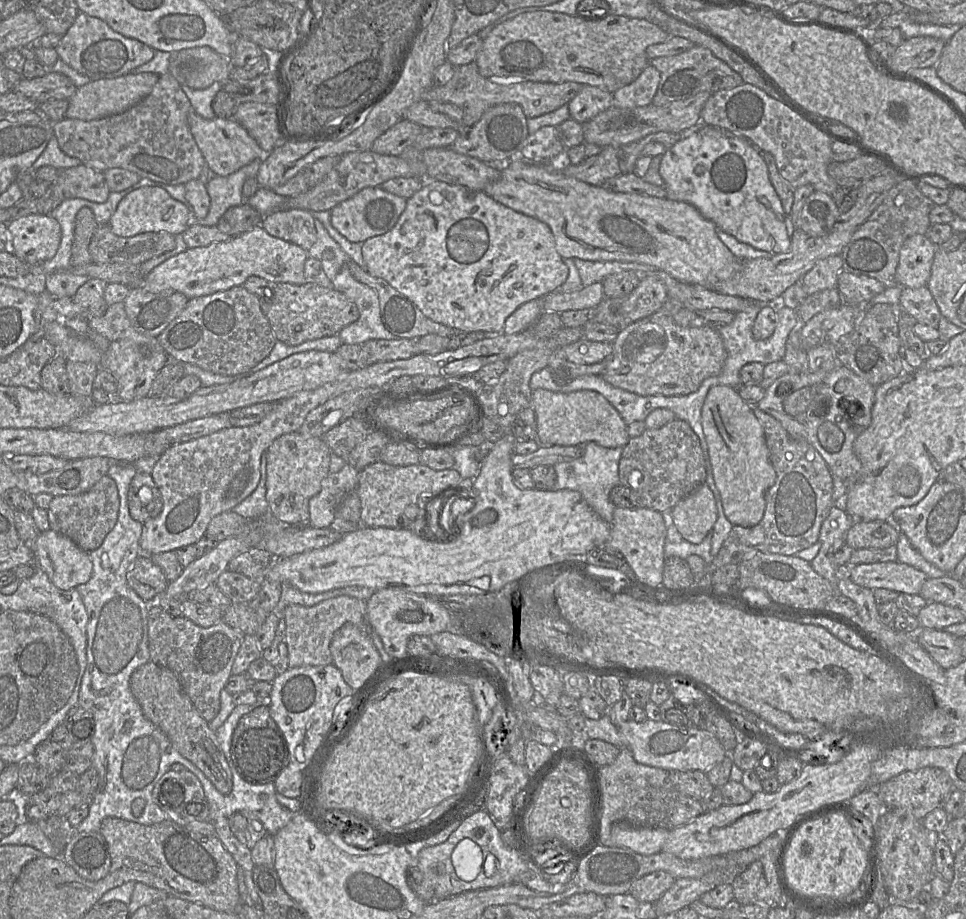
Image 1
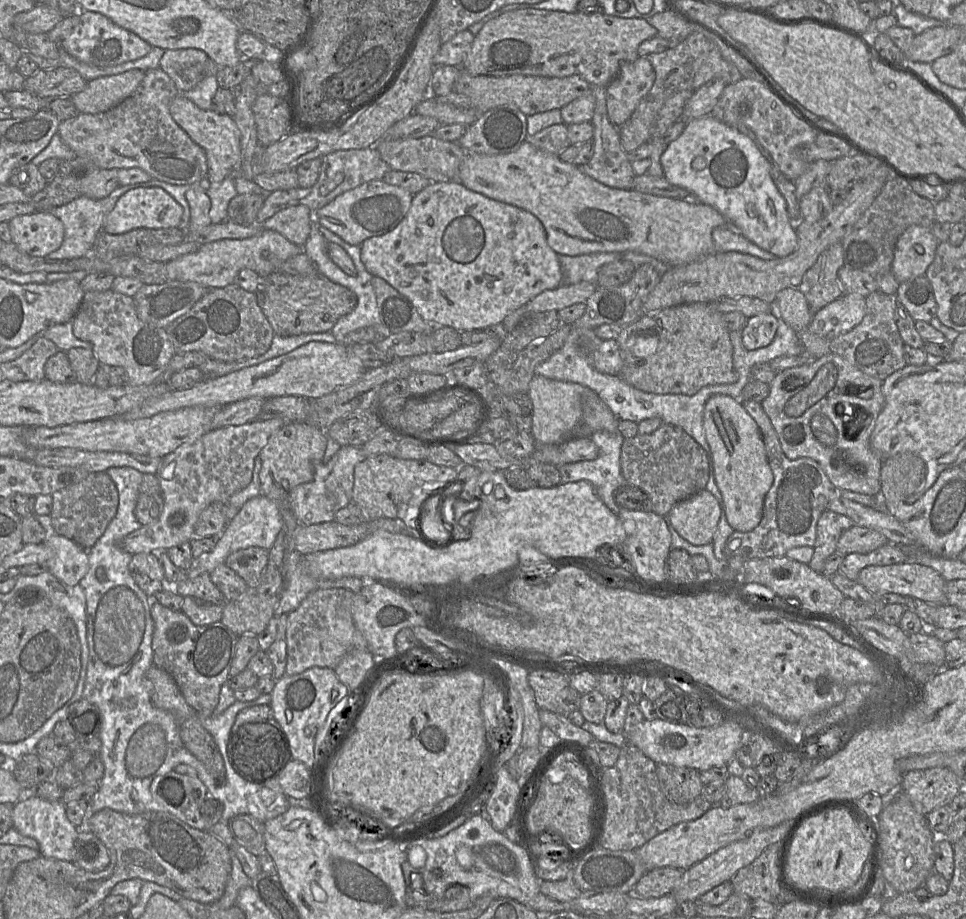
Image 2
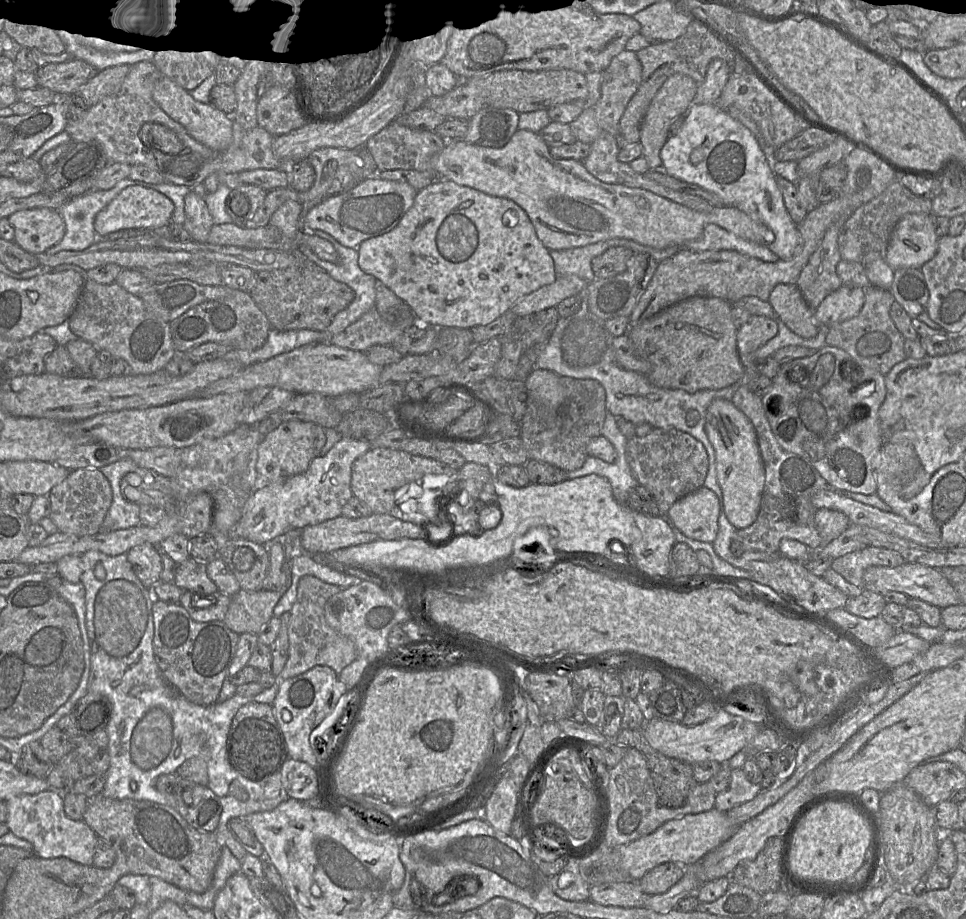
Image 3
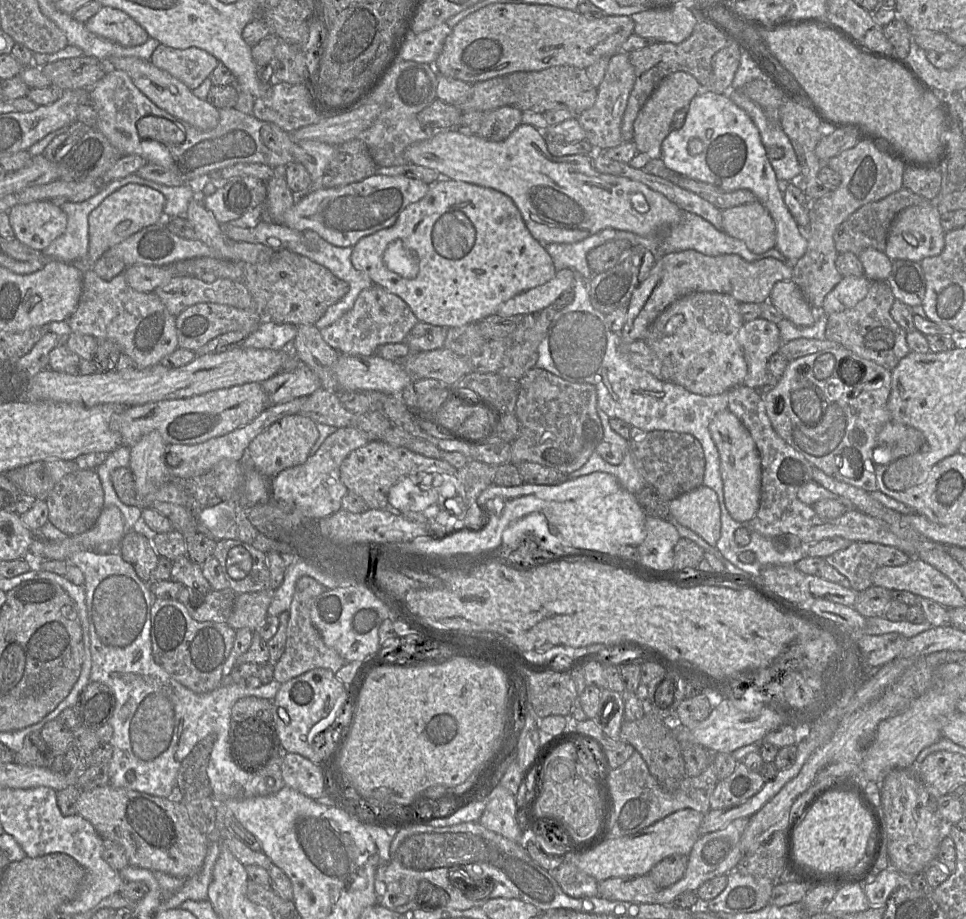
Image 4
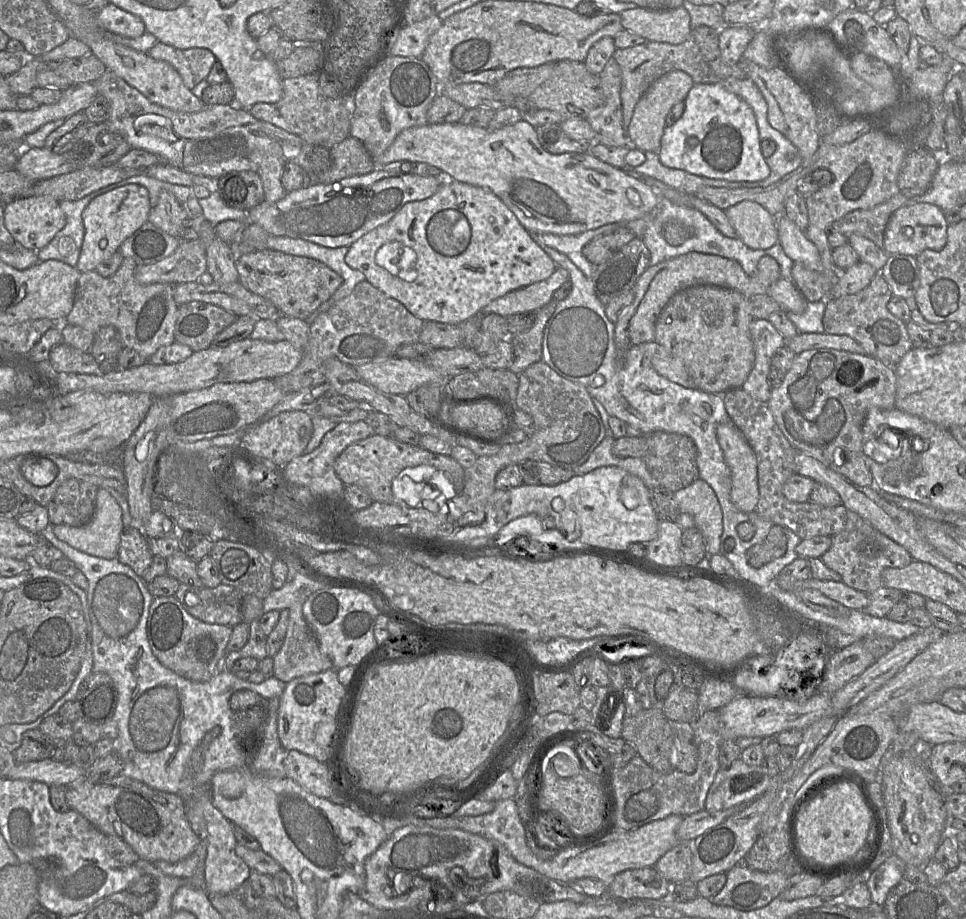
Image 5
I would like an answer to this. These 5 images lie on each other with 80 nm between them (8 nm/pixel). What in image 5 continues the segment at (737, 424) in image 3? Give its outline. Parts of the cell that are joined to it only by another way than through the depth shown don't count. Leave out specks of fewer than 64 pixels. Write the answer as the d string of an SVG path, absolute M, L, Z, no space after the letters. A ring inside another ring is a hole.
M731 421L720 423L716 435L730 469L730 499L740 511L754 511L759 498L755 452Z

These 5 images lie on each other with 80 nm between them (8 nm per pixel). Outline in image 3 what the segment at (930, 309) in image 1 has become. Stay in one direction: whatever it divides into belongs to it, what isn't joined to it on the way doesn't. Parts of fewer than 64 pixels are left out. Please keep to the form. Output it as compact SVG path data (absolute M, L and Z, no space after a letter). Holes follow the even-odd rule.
M921 268L896 269L890 291L912 319L927 312L930 293Z

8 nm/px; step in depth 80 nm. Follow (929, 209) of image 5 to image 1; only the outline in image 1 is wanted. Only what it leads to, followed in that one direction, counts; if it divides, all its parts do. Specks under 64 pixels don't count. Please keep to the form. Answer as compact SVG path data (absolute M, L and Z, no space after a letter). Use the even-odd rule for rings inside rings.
M926 234L908 237L901 247L896 269L898 285L909 288L927 286L937 248Z

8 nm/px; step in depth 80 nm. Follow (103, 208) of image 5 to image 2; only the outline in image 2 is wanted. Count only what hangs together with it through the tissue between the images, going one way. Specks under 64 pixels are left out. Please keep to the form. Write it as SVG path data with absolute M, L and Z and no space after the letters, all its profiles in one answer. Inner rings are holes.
M160 187L134 188L123 194L104 220L103 230L123 234L137 228L160 229L180 227L183 207Z

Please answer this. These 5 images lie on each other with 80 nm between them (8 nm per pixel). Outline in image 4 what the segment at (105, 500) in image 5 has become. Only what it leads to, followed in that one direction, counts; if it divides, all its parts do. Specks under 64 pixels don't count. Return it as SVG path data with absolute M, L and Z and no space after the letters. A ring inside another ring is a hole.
M104 506L97 522L88 531L72 538L91 551L102 544L120 544L125 534L121 511L116 506Z

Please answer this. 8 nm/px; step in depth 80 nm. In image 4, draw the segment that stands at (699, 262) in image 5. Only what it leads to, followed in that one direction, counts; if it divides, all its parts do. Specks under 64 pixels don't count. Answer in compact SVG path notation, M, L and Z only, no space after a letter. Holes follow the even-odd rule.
M695 250L664 255L656 261L647 277L632 293L619 338L624 343L644 339L654 320L674 301L688 293L716 292L729 294L740 303L762 303L769 301L776 282L790 281L791 278L792 264L775 258L747 262L736 254L708 256Z

